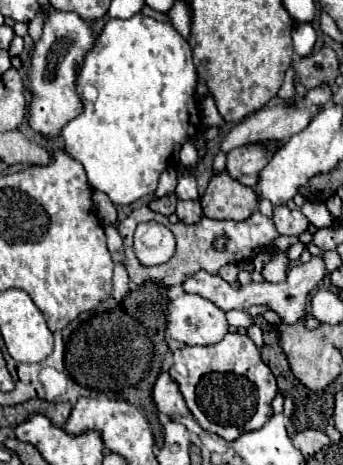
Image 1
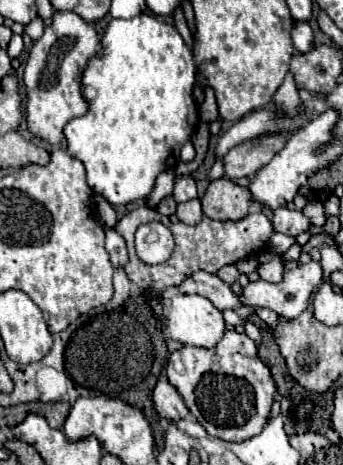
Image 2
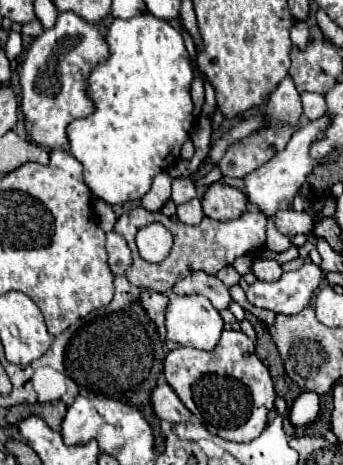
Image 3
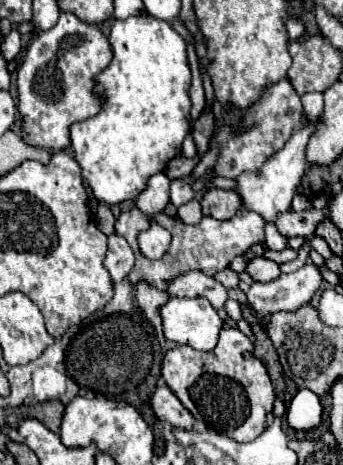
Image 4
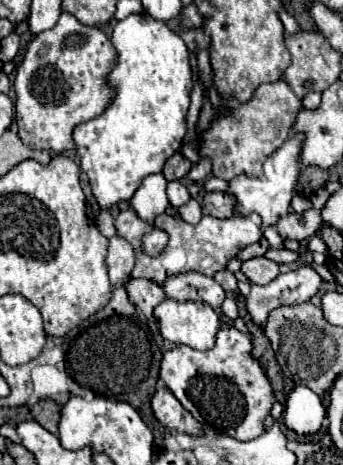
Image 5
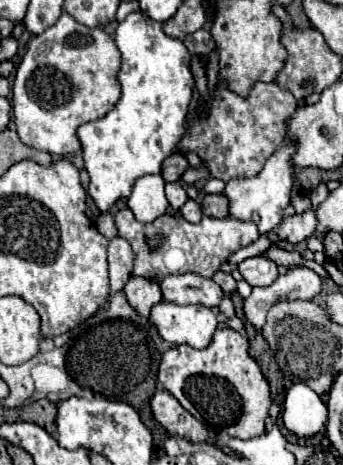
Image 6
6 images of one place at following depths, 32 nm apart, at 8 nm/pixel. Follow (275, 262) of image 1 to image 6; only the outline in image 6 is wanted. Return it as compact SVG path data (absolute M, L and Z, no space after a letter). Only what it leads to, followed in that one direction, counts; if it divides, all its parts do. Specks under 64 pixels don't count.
M254 256L254 258L246 258L244 262L238 264L238 270L242 274L242 278L254 288L266 288L268 284L272 284L278 278L278 266L268 260L266 256Z

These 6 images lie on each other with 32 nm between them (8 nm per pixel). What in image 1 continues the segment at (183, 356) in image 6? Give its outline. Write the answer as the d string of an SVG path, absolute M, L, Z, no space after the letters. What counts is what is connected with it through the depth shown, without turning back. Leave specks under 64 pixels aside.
M228 332L224 336L224 340L214 346L184 346L184 348L176 350L172 356L174 356L174 364L170 366L168 374L178 384L192 416L206 432L218 434L220 438L232 442L232 440L240 438L244 432L254 432L256 428L262 428L264 422L270 418L272 398L278 394L276 380L274 380L270 368L262 362L258 346L246 334Z

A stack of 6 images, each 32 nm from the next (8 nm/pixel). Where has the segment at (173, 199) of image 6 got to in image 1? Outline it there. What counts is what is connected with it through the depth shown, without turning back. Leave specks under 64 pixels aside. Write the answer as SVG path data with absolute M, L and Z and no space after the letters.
M182 174L176 184L176 196L178 200L194 200L198 198L198 188L196 188L196 178L192 174Z

